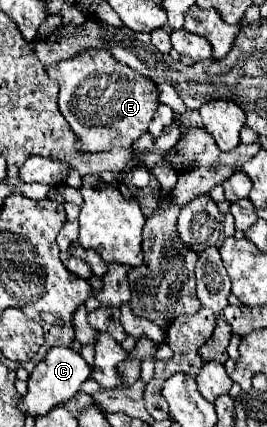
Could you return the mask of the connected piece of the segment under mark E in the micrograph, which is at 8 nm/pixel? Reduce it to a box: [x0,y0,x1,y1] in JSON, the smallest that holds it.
[48,53,158,151]

